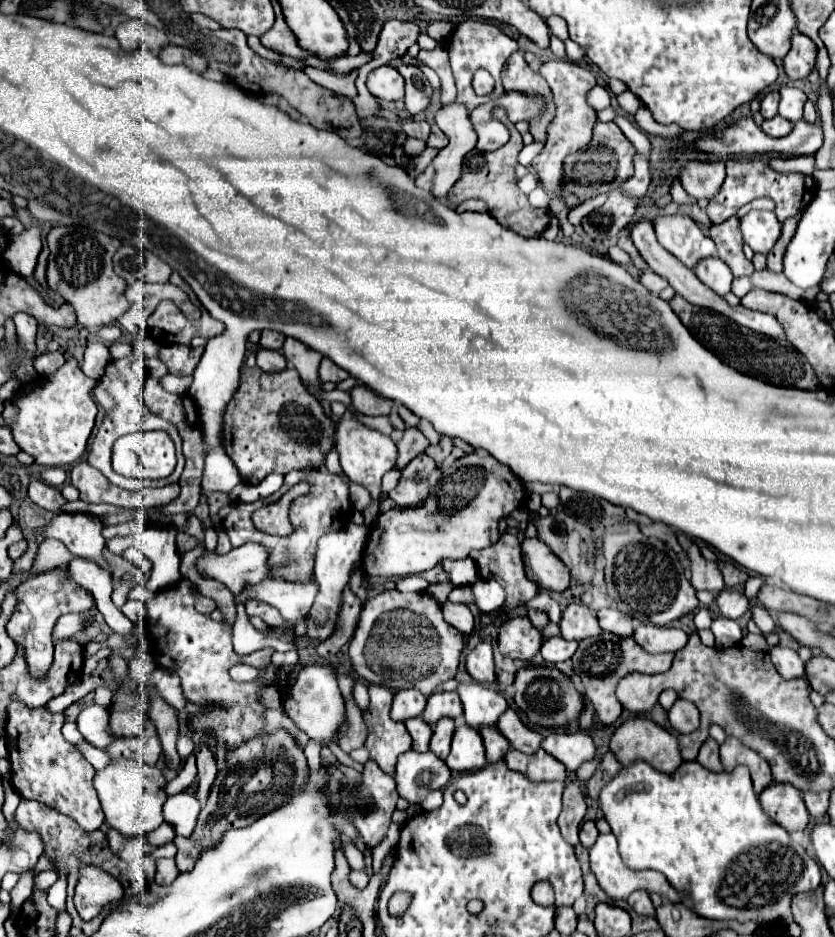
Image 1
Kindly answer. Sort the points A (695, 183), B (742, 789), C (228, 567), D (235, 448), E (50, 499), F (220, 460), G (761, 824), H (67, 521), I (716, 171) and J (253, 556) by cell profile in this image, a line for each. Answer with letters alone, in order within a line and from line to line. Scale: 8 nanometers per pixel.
A I
B G
C J
D
E
F
H

